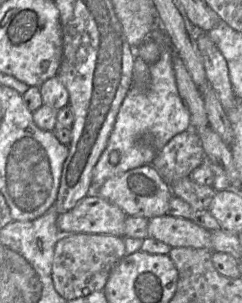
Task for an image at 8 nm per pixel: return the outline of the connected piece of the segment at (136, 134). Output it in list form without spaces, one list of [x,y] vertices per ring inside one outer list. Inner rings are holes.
[[[160,25],[147,40],[155,40],[161,47],[161,55],[157,62],[151,64],[151,81],[147,90],[134,89],[133,84],[127,92],[115,119],[106,148],[100,155],[92,171],[92,192],[109,178],[119,176],[127,171],[150,165],[158,152],[177,134],[193,130],[190,113],[182,101],[172,66],[173,49],[170,41]],[[112,152],[118,152],[120,160],[112,164],[109,160]]]

